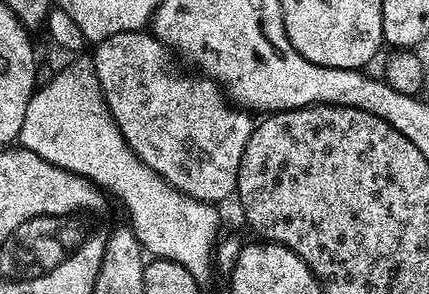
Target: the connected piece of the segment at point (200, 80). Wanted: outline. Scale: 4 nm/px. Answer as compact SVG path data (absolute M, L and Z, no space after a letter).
M152 31L111 34L111 38L99 42L92 51L93 69L99 78L105 105L115 118L115 126L119 126L127 146L135 150L137 157L151 166L159 178L191 198L214 206L220 205L220 200L228 196L230 199L237 190L239 162L243 162L243 150L253 133L254 117L248 111L234 107L221 85L209 77L200 74L180 76L169 61L170 49Z

